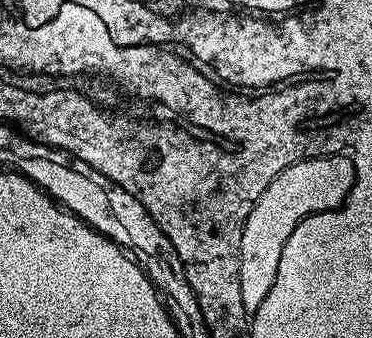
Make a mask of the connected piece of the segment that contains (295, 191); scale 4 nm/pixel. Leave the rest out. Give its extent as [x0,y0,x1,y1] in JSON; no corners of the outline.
[239,160,355,314]

